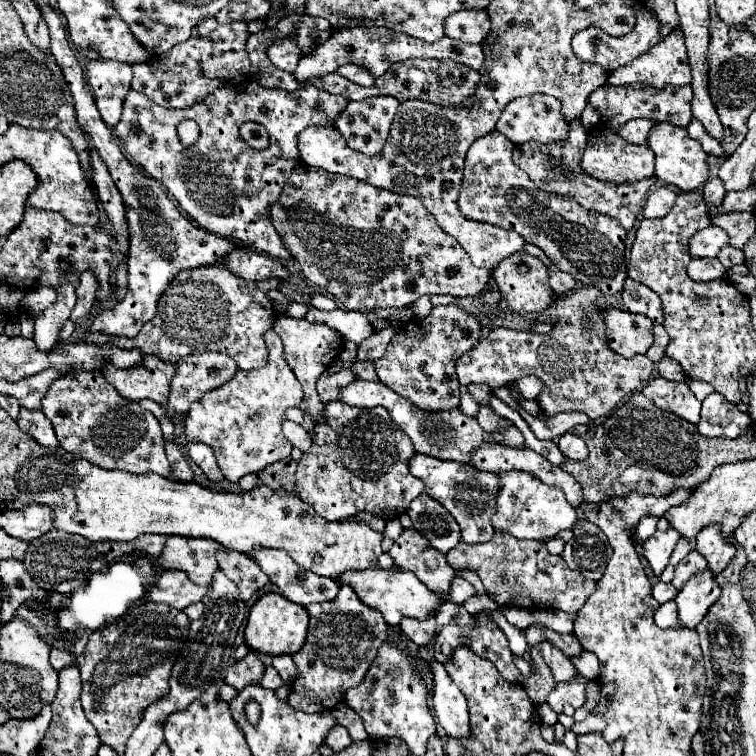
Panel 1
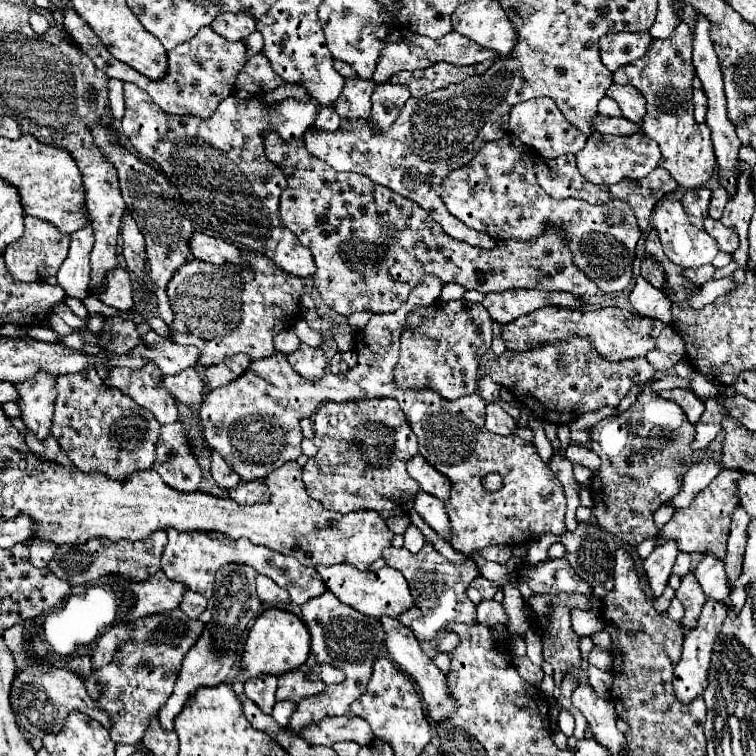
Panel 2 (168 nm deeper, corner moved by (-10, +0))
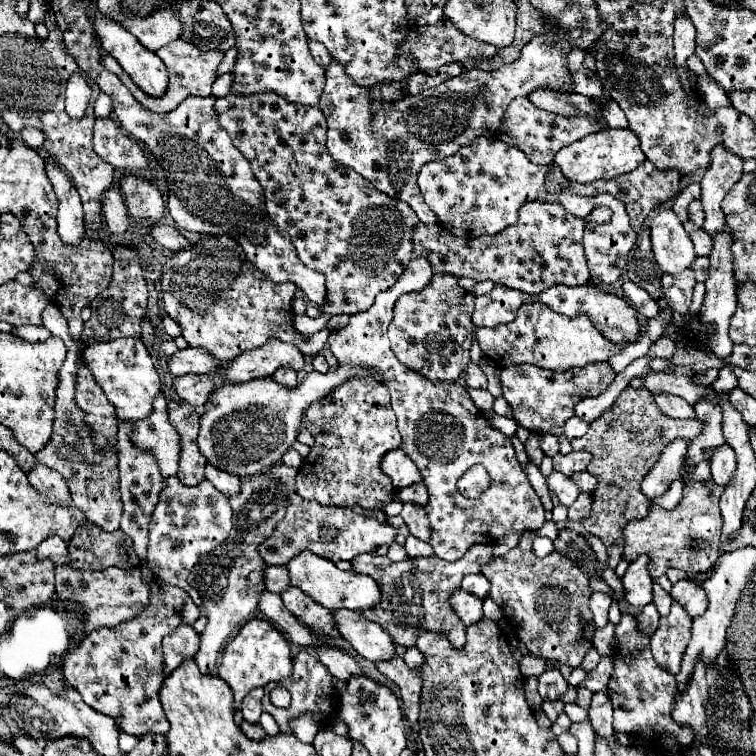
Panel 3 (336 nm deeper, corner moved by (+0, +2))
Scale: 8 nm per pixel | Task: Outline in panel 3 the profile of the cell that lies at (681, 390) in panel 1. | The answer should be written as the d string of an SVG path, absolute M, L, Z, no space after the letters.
M658 393L654 395L658 407L668 415L668 417L678 417L678 419L696 419L692 405L688 405L682 397L668 395L668 393Z

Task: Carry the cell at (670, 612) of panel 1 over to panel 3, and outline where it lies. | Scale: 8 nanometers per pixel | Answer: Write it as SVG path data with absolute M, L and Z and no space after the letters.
M654 585L654 605L656 605L660 617L666 617L670 613L672 597L668 597L668 593L660 585Z

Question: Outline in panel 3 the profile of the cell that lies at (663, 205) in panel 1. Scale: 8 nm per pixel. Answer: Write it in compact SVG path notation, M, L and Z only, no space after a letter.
M660 209L652 217L650 239L654 257L666 273L680 273L696 259L692 239L672 209Z

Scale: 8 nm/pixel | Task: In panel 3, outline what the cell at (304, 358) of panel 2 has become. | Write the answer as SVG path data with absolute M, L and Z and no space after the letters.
M280 367L280 369L276 369L276 373L272 377L276 377L276 381L286 385L286 387L298 385L298 371L292 369L292 367Z

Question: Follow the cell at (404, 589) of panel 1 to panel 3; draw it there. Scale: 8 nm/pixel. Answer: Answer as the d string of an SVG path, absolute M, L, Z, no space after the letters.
M300 553L288 563L288 571L292 577L292 585L300 587L304 593L310 593L316 601L322 601L324 607L336 611L336 609L354 609L354 611L366 611L376 605L380 605L380 585L376 585L376 579L364 573L354 571L340 571L332 561L318 557L314 553Z

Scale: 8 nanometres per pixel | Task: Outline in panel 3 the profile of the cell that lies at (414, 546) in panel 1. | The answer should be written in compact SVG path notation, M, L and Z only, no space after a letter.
M484 543L472 545L472 549L468 549L468 553L464 553L462 559L452 561L452 563L448 563L436 555L408 557L400 563L394 563L388 557L362 553L360 557L352 559L354 571L374 577L382 587L382 603L376 609L364 611L364 615L370 621L376 621L378 625L382 625L398 645L412 647L412 645L416 645L416 637L420 633L432 629L432 631L444 633L452 641L452 645L456 645L460 649L466 643L466 625L454 613L454 609L450 605L450 597L460 587L460 579L466 573L480 573L480 569L492 557L494 557L492 547L484 545Z

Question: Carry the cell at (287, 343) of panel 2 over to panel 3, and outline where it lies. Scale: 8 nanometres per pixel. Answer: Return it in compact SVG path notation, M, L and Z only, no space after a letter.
M270 339L266 345L250 349L248 353L240 353L236 359L232 359L222 369L222 379L226 383L250 381L272 375L280 365L292 365L300 371L304 367L304 357L294 343Z

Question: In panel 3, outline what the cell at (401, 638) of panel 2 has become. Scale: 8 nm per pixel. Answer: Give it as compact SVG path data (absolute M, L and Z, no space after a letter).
M334 611L340 635L366 659L380 663L396 657L396 643L374 621L368 621L360 611Z

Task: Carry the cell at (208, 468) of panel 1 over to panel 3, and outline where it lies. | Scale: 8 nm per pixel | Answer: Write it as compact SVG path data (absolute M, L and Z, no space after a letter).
M206 465L206 479L224 495L234 495L240 491L240 479L238 477L224 473L212 465Z

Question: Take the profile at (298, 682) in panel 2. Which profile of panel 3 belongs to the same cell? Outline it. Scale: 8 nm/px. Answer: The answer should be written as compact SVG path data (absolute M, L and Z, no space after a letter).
M298 653L296 657L294 657L294 671L292 671L292 675L288 677L288 679L284 679L282 681L282 685L290 691L290 695L292 695L292 703L290 703L290 707L288 709L280 709L280 707L274 707L272 703L270 703L270 691L276 687L276 683L272 683L272 685L268 685L268 687L264 687L264 699L262 699L262 707L264 707L264 711L268 711L274 719L276 719L276 723L280 725L280 731L282 733L288 733L288 721L290 721L290 717L298 717L300 713L306 713L306 711L312 711L312 713L328 713L328 721L332 719L332 717L336 717L336 709L338 709L338 703L340 703L340 695L338 695L338 691L332 687L332 683L330 683L330 679L332 679L332 675L328 673L328 669L316 659L316 657L312 657L312 655L308 655L308 653Z

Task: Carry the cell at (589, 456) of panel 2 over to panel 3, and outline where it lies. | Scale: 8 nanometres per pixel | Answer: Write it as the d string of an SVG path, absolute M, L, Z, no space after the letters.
M572 451L568 455L558 453L554 457L554 469L560 473L566 473L566 475L572 475L576 471L584 471L588 467L590 459L592 459L592 455L588 451L578 451L578 453Z

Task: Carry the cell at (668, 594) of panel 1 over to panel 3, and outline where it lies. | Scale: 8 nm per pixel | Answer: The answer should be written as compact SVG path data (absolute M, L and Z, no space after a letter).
M650 603L650 605L646 605L646 607L640 609L638 625L640 625L642 631L648 631L648 635L652 635L656 631L656 627L658 627L658 619L660 619L660 615L658 615L654 603Z

